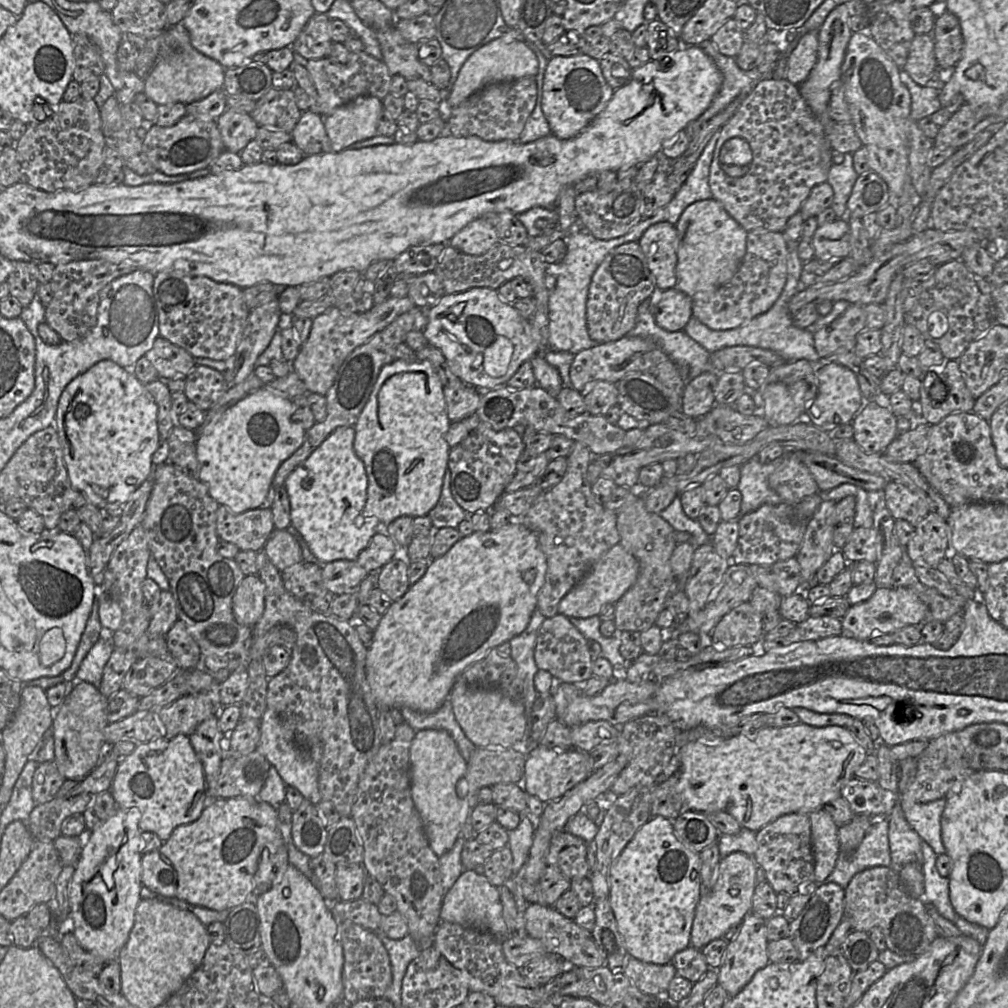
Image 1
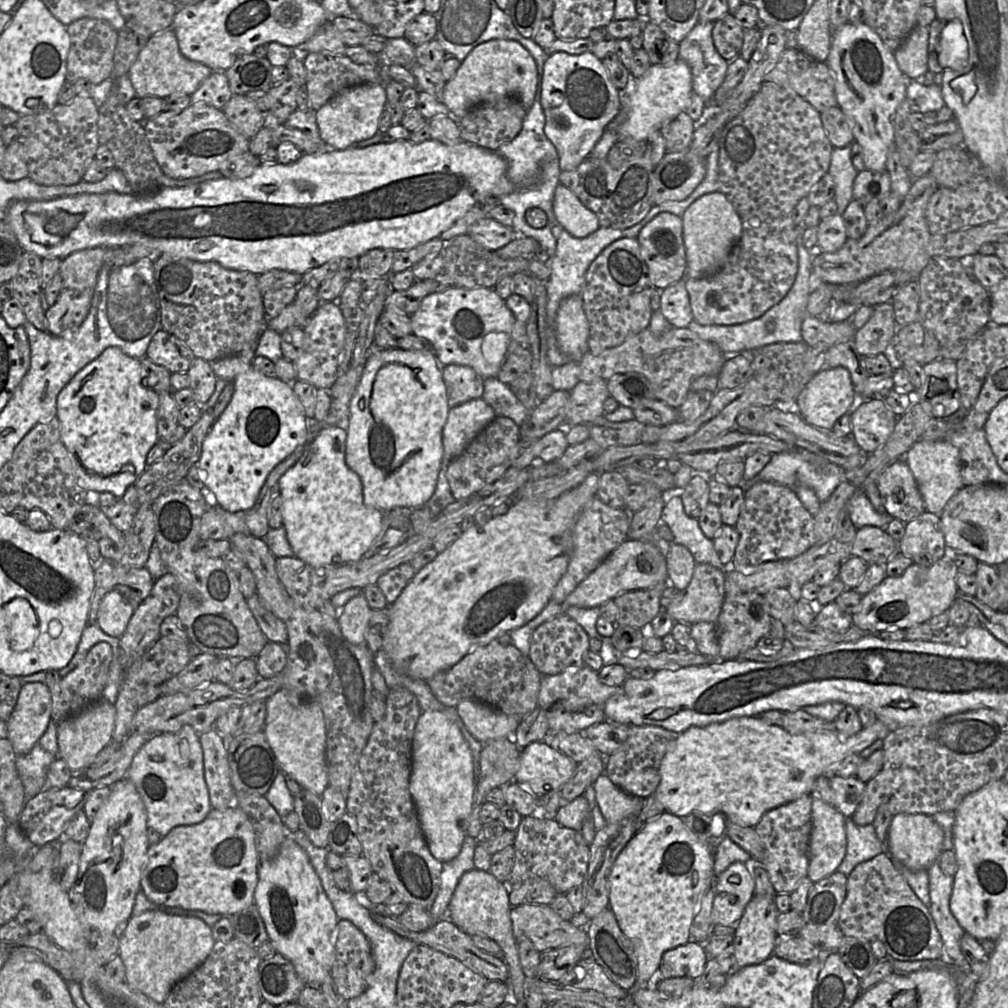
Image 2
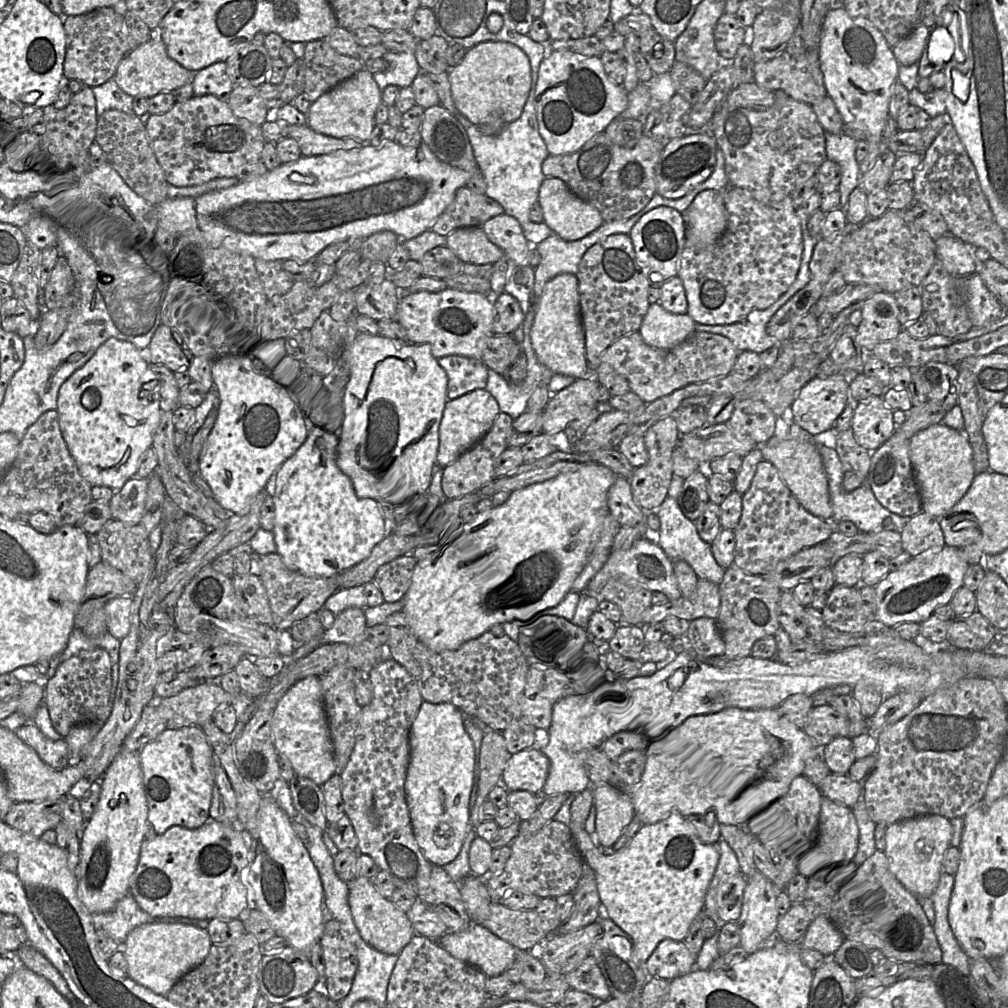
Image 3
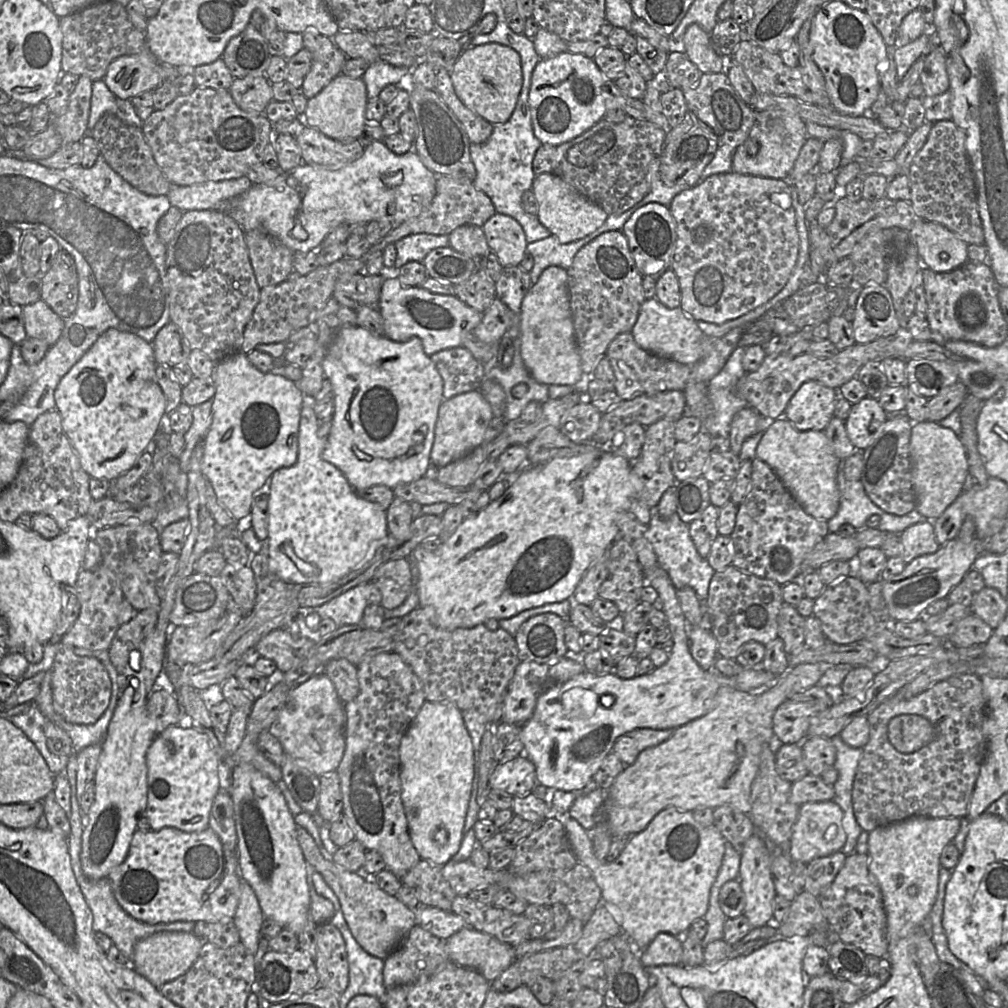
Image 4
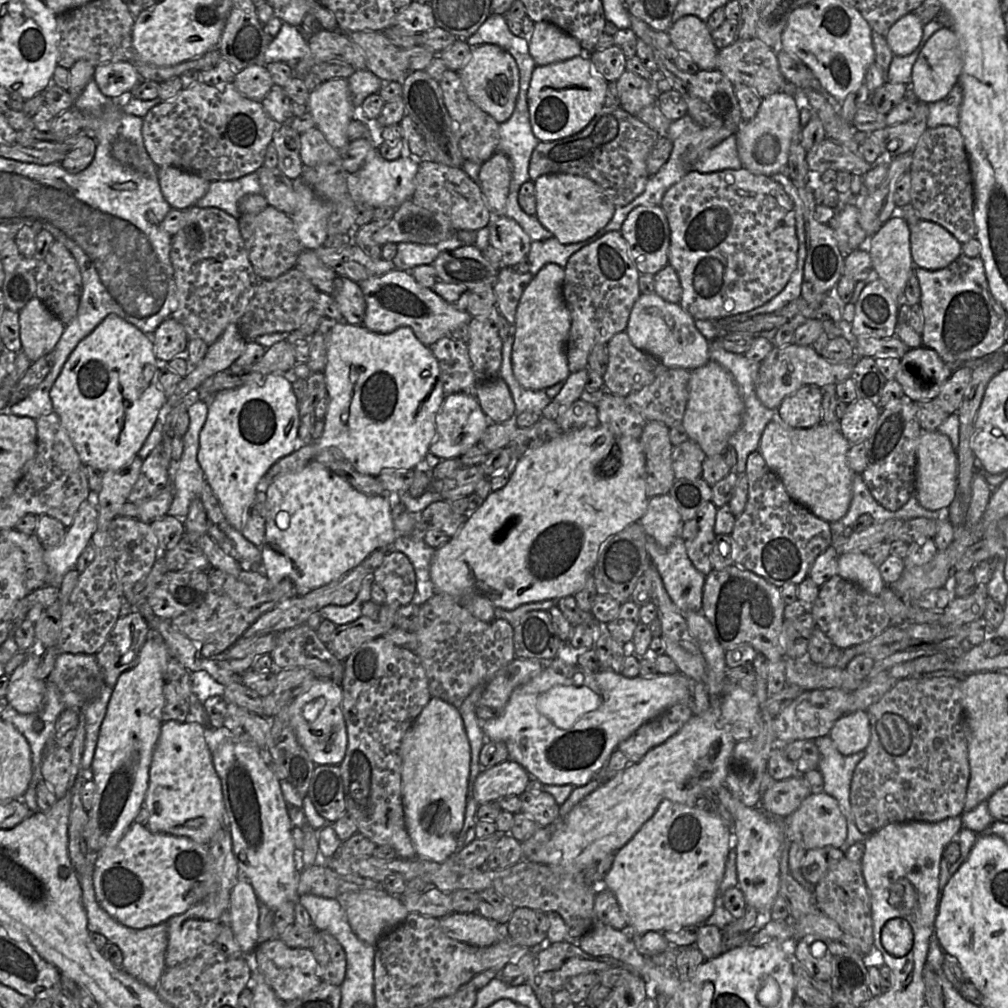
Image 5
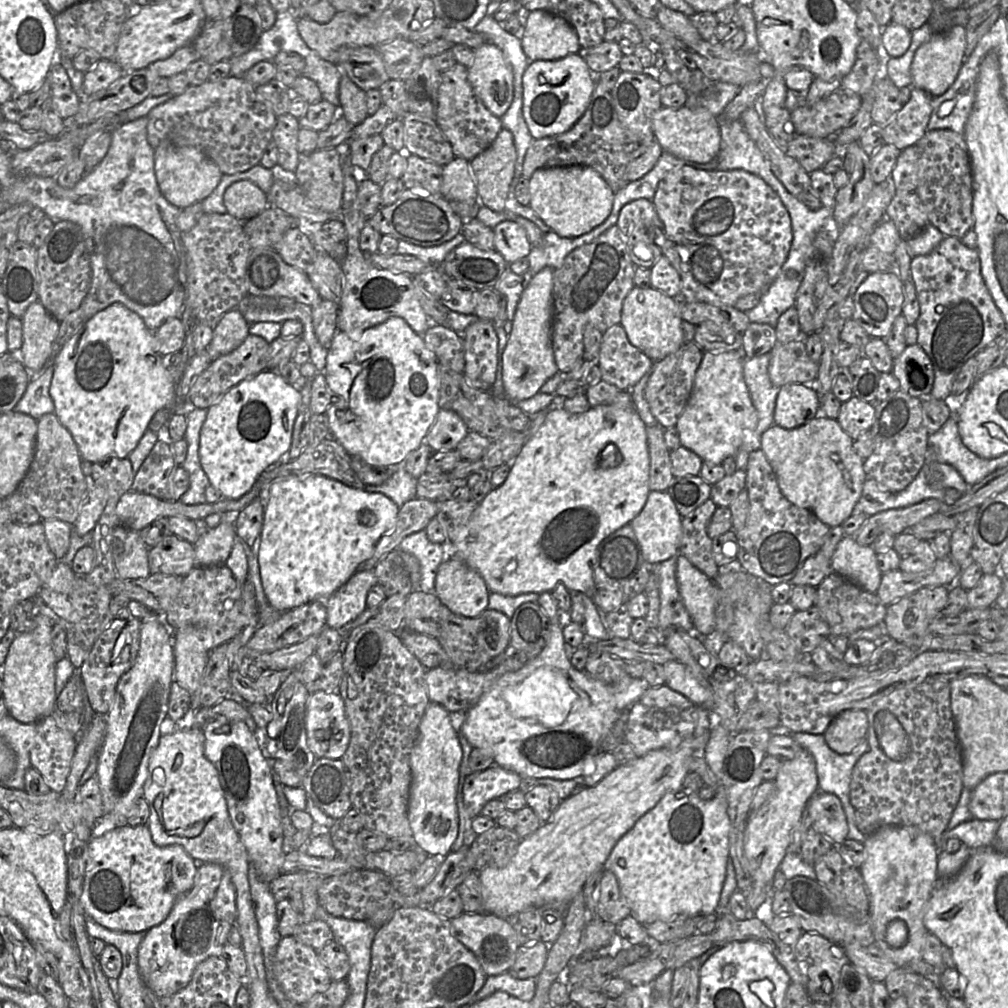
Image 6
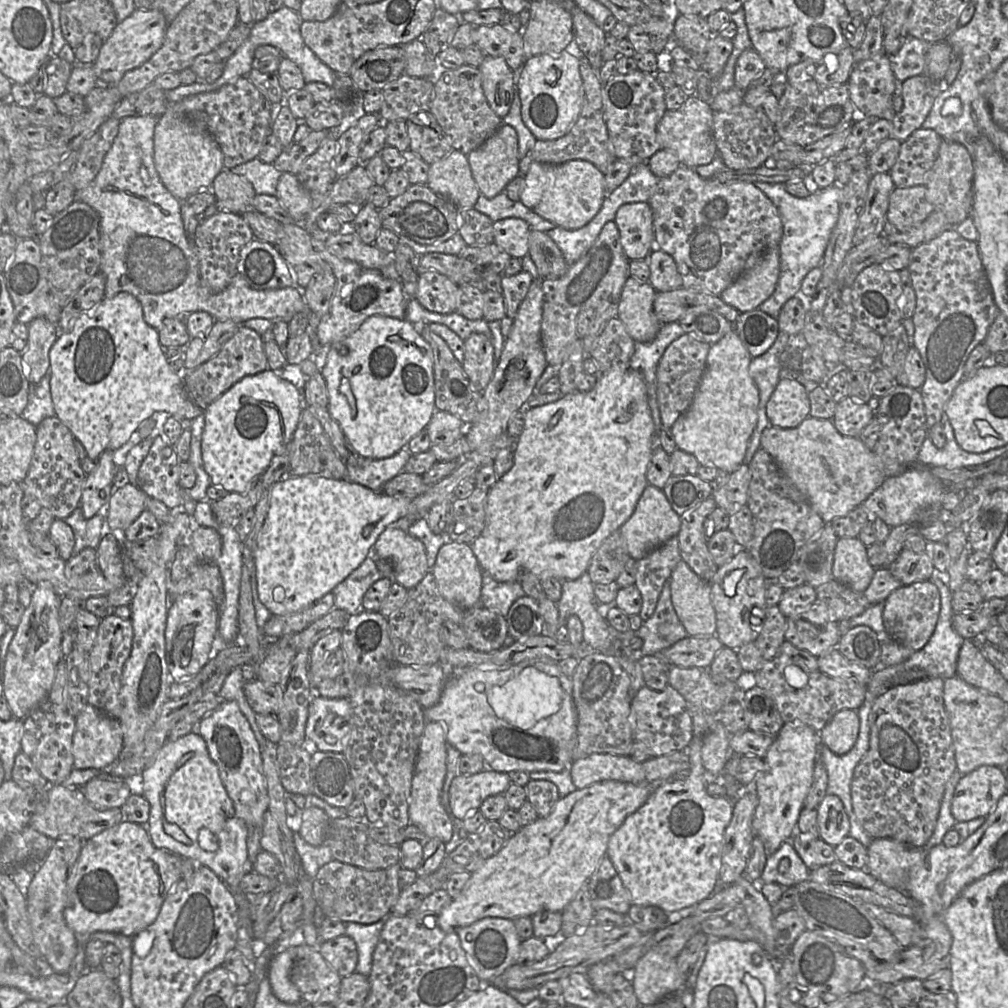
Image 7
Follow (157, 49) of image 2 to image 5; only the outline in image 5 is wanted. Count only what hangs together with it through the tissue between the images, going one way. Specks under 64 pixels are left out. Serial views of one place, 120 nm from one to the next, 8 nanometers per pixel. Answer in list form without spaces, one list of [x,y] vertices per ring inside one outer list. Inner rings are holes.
[[[118,61],[95,67],[93,80],[101,93],[108,97],[118,97],[131,91],[143,80],[137,70],[128,62]]]

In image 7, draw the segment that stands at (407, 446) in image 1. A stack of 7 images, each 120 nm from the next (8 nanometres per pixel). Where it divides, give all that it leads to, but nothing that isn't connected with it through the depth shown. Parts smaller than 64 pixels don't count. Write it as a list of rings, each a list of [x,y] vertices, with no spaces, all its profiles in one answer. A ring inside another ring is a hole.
[[[388,316],[368,317],[359,329],[331,345],[327,354],[326,363],[321,369],[328,389],[328,411],[338,422],[344,435],[352,447],[364,458],[384,459],[389,458],[401,450],[409,441],[429,425],[433,414],[438,410],[435,406],[434,374],[433,374],[433,352],[430,344],[419,333],[417,326],[407,319],[397,319]]]

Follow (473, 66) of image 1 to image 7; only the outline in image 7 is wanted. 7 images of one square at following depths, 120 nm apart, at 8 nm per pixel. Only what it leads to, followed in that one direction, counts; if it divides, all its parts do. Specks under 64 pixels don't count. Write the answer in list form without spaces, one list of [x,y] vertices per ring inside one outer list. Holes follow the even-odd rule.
[[[485,55],[477,67],[481,73],[482,88],[491,109],[500,118],[505,117],[514,99],[513,70],[502,57]]]

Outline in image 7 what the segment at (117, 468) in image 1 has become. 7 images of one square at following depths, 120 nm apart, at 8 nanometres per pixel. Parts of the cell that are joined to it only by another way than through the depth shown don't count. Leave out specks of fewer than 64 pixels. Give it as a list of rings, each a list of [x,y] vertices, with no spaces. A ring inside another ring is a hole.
[[[129,292],[104,298],[79,316],[69,332],[59,334],[50,350],[49,359],[50,389],[56,416],[83,444],[92,460],[97,460],[106,449],[120,449],[141,422],[155,412],[165,411],[184,424],[204,413],[189,398],[182,373],[173,371],[169,366],[161,349],[158,330],[145,321],[141,303]]]

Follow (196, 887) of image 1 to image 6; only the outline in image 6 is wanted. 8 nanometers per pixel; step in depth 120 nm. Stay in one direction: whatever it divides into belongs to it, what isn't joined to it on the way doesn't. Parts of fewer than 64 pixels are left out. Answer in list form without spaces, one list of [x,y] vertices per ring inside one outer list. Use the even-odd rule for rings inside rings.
[[[147,825],[118,826],[92,838],[88,843],[80,904],[86,917],[109,930],[147,932],[162,923],[176,900],[192,888],[197,865],[198,863],[180,845],[155,845]]]

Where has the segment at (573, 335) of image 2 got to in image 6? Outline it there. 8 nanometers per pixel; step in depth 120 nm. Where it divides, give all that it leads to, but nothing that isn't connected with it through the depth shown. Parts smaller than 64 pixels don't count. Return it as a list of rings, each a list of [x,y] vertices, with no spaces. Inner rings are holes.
[[[545,267],[531,278],[518,302],[512,331],[502,355],[502,379],[510,401],[528,399],[540,392],[543,384],[559,370],[552,345],[553,268]]]

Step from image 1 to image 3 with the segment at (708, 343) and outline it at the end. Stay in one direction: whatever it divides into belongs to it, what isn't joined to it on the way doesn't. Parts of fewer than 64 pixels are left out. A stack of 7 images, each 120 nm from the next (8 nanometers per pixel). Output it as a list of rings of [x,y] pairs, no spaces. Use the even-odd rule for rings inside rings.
[[[802,207],[796,208],[796,215],[800,220],[801,227],[801,235],[803,242],[803,250],[801,256],[801,263],[799,267],[799,271],[793,283],[789,286],[789,288],[768,308],[764,310],[755,310],[748,314],[747,318],[744,321],[732,323],[732,324],[724,324],[724,325],[706,325],[696,323],[696,331],[700,332],[709,332],[714,334],[719,334],[728,338],[738,352],[743,351],[751,351],[760,354],[761,352],[771,348],[774,345],[780,343],[776,338],[770,336],[766,332],[766,326],[772,316],[800,289],[806,286],[810,280],[810,271],[809,271],[809,263],[811,260],[811,256],[813,253],[813,248],[818,241],[817,237],[813,237],[810,235],[807,229],[807,221],[809,214],[805,212]]]

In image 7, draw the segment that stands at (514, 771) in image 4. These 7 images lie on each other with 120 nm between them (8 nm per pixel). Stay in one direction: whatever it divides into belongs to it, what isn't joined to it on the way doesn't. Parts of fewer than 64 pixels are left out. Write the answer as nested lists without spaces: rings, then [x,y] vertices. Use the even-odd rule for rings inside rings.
[[[487,766],[475,774],[460,774],[450,785],[450,811],[455,817],[464,819],[473,811],[479,811],[487,797],[503,794],[510,784],[508,773],[495,771]]]

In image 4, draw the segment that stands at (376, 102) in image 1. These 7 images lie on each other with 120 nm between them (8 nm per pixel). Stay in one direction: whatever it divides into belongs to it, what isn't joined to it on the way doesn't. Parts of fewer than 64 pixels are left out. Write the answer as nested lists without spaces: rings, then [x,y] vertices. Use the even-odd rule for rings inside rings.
[[[340,74],[325,86],[316,96],[308,99],[302,119],[327,137],[343,143],[358,139],[366,124],[367,90],[362,78],[351,78]]]

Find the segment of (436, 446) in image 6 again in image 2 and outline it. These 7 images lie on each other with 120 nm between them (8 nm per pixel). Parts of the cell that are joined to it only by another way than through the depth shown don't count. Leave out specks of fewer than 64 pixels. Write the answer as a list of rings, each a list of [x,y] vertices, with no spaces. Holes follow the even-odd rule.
[[[477,398],[449,409],[443,427],[441,468],[448,468],[466,446],[496,417],[494,409],[483,398]]]

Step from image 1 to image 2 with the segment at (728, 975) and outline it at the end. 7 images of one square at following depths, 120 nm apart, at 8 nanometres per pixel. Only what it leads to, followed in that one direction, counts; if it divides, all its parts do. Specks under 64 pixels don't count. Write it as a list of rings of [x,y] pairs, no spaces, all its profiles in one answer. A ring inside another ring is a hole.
[[[773,896],[751,898],[735,929],[733,955],[738,968],[759,964],[774,954],[778,913]]]

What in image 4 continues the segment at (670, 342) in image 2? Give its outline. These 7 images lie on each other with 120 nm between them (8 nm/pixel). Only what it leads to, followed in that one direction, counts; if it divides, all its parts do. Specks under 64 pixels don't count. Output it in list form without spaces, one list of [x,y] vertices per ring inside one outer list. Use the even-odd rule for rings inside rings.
[[[743,328],[732,329],[722,337],[708,338],[708,353],[691,364],[683,364],[642,349],[630,332],[617,335],[609,344],[605,356],[610,361],[614,375],[614,390],[622,400],[640,395],[653,395],[669,390],[684,391],[688,383],[708,383],[725,366],[732,352],[739,345]]]

